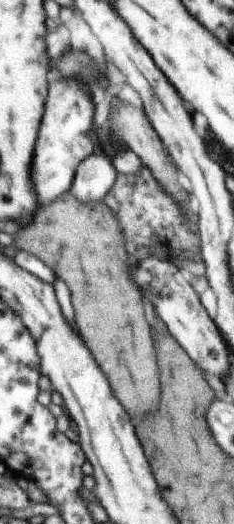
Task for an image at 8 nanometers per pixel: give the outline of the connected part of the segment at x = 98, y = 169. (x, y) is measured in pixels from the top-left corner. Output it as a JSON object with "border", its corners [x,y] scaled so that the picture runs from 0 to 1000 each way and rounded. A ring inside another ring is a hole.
{"border":[[[397,292],[338,317],[312,365],[346,384],[432,385],[509,338],[483,305],[436,292]]]}

